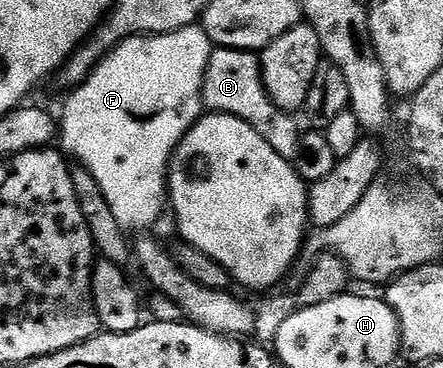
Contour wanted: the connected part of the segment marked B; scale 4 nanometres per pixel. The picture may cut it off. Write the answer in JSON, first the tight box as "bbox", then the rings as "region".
{"bbox":[202,47,302,162],"region":[[[219,47],[211,51],[202,79],[202,106],[211,113],[235,116],[248,122],[248,126],[252,126],[252,130],[256,130],[256,134],[260,134],[260,138],[264,138],[264,142],[268,142],[268,146],[280,154],[280,158],[291,162],[296,158],[302,141],[299,121],[272,102],[262,82],[261,59],[254,52]]]}

